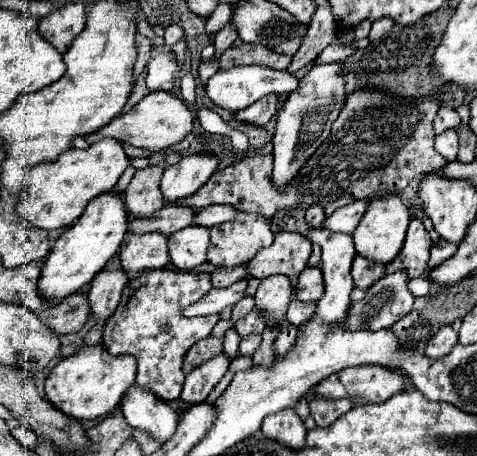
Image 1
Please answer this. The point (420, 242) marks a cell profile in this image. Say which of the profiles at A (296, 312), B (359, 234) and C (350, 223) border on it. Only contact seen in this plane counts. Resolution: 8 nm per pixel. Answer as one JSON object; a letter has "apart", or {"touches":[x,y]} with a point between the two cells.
{"A":"apart","B":{"touches":[403,242]},"C":"apart"}

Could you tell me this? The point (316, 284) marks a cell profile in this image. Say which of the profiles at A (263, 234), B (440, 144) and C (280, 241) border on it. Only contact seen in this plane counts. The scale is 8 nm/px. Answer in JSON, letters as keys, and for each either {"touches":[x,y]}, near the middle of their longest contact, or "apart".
{"A":"apart","B":"apart","C":{"touches":[298,276]}}

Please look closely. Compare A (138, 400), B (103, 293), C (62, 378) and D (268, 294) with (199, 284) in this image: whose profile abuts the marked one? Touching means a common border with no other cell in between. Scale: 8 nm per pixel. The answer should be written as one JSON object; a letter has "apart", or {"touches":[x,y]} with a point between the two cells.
{"A":{"touches":[151,390]},"B":{"touches":[119,300]},"C":{"touches":[123,354]},"D":"apart"}

